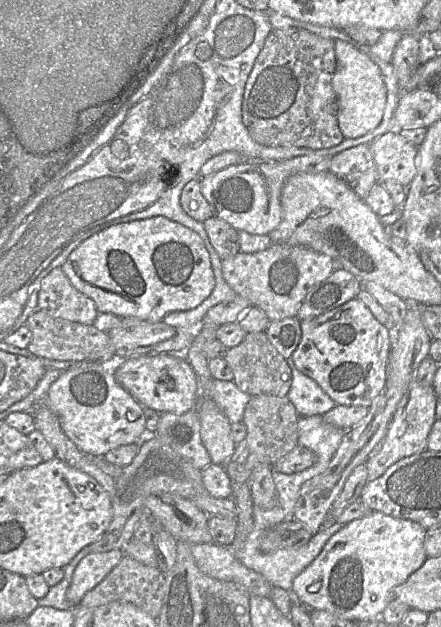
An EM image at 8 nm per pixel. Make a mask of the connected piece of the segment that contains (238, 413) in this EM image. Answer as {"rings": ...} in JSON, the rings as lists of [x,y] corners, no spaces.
{"rings":[[[213,378],[209,383],[211,398],[226,415],[231,424],[242,422],[251,395],[241,391],[233,381]]]}

